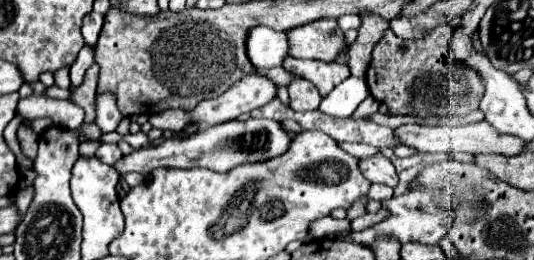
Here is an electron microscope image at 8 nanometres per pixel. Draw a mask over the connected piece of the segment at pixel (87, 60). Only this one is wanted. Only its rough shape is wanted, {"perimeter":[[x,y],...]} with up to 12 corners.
{"perimeter":[[84,45],[70,69],[72,87],[94,63],[94,47]]}

